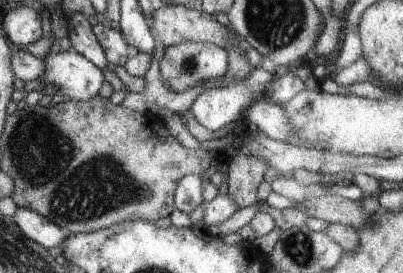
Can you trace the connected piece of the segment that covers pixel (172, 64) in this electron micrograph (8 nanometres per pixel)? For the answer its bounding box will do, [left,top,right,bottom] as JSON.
[159,42,228,92]

